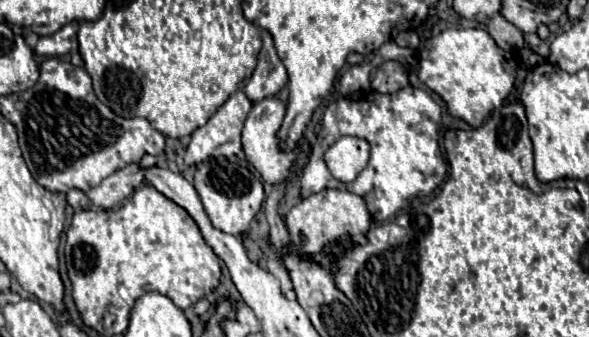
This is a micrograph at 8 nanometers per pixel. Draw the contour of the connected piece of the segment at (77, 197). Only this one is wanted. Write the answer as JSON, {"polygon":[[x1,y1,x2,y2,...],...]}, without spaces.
{"polygon":[[72,189,72,191,68,191,68,205,72,207,72,209,88,209,88,205,90,205,90,199,86,197,86,193,84,191,80,191,80,189]]}

